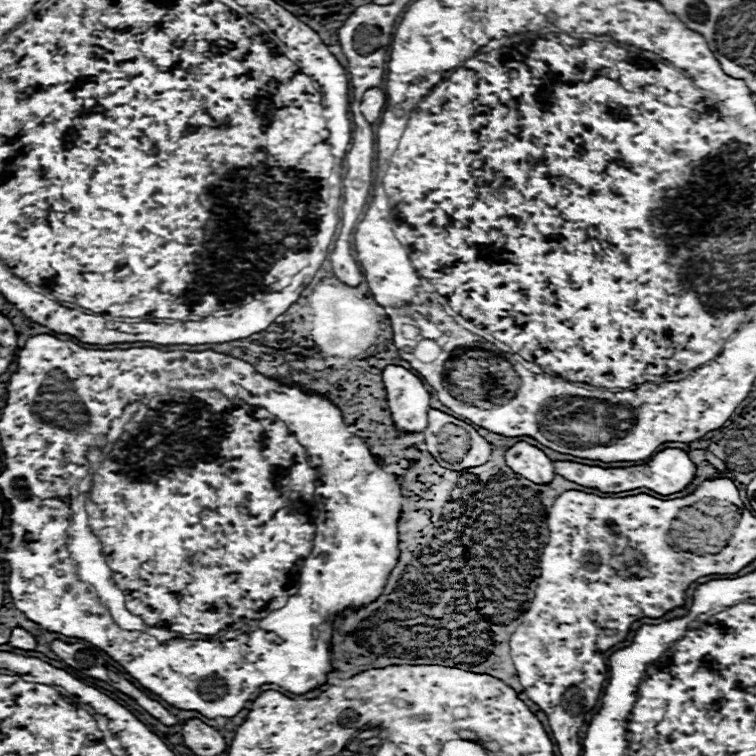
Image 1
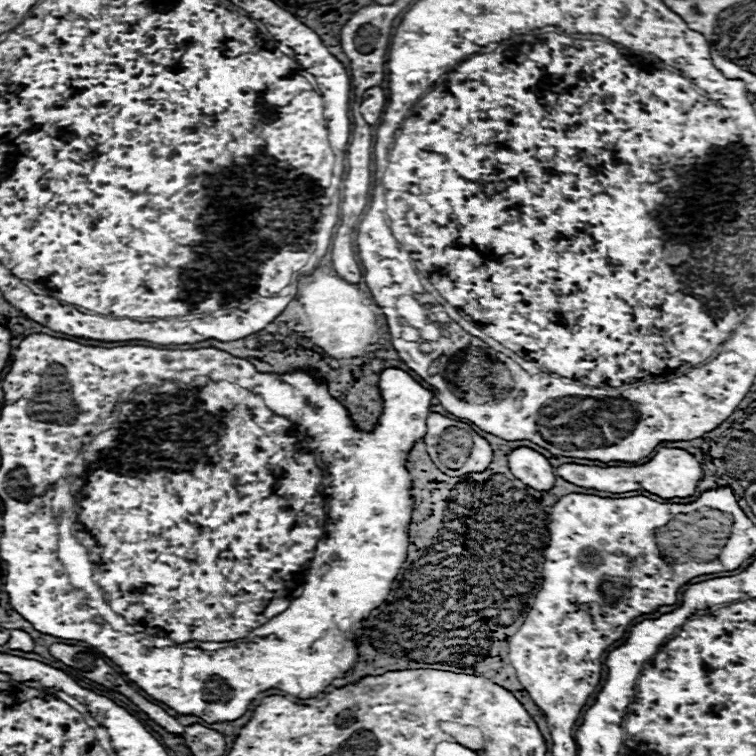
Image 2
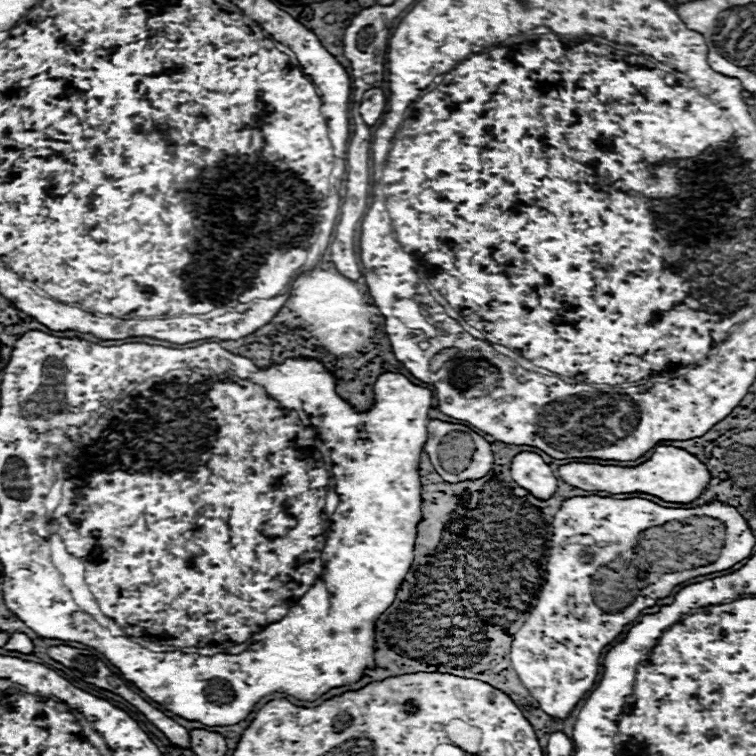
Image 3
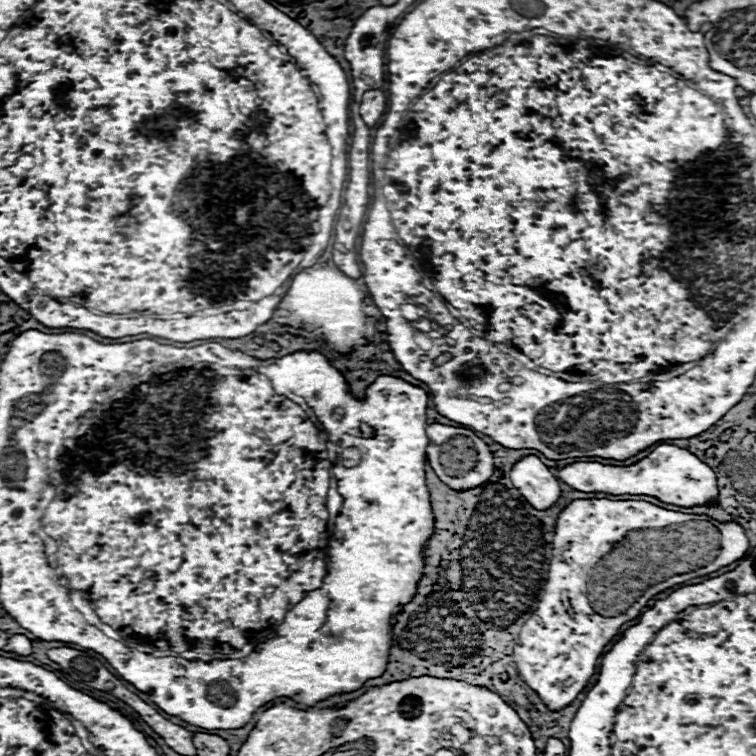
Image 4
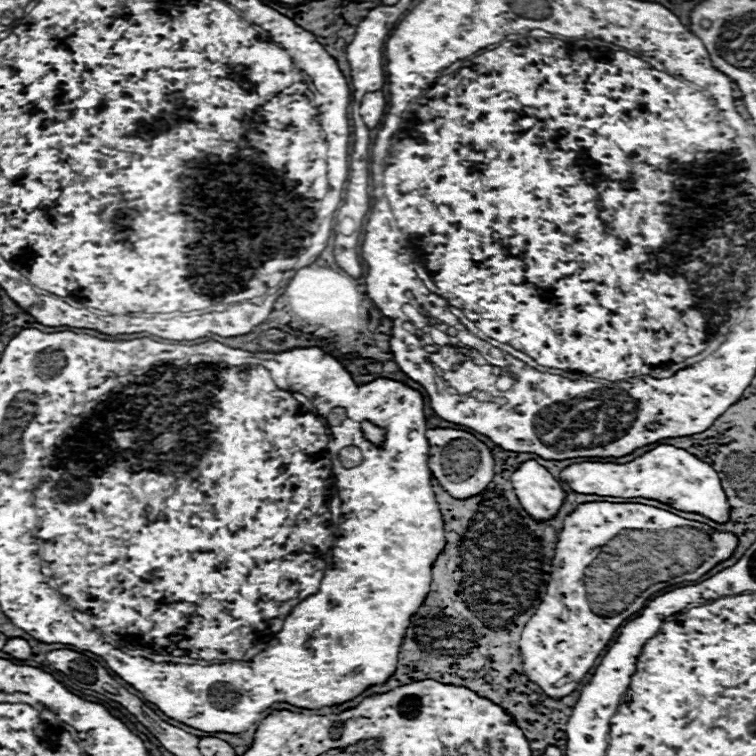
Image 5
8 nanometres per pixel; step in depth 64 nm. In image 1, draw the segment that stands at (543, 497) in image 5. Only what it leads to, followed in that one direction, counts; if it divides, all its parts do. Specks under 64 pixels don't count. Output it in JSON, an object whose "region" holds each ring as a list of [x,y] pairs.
{"region":[[[518,442],[506,450],[506,464],[522,478],[528,478],[534,484],[546,486],[554,480],[554,464],[552,460],[538,448]]]}

